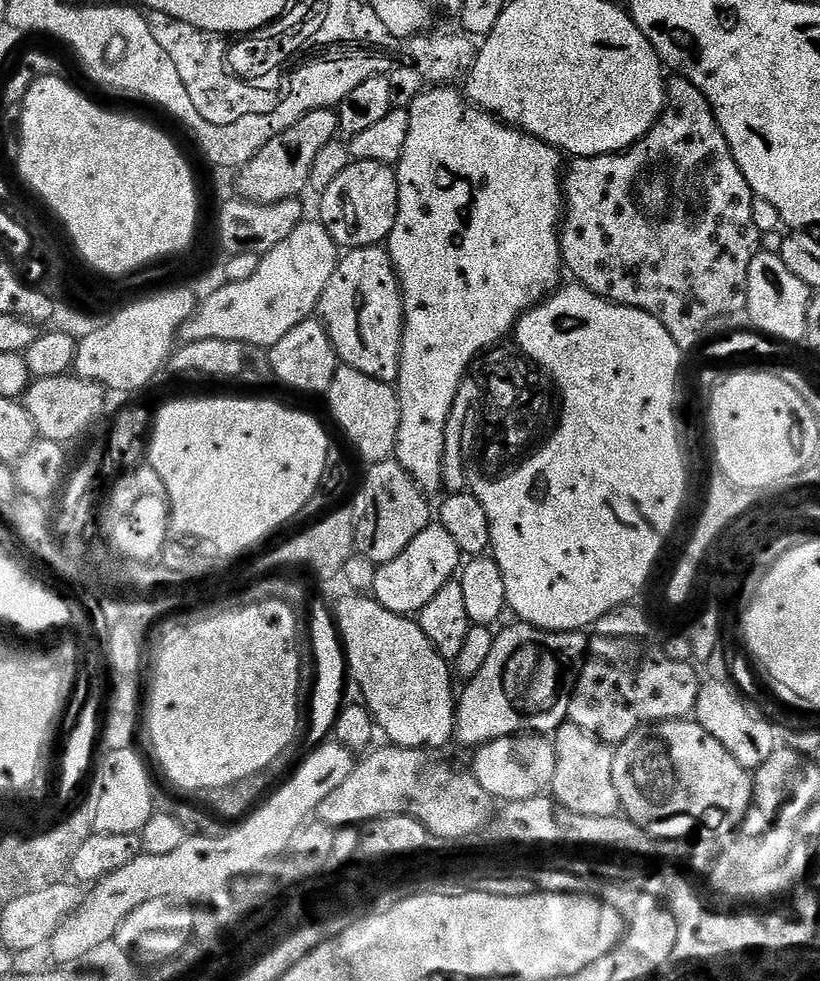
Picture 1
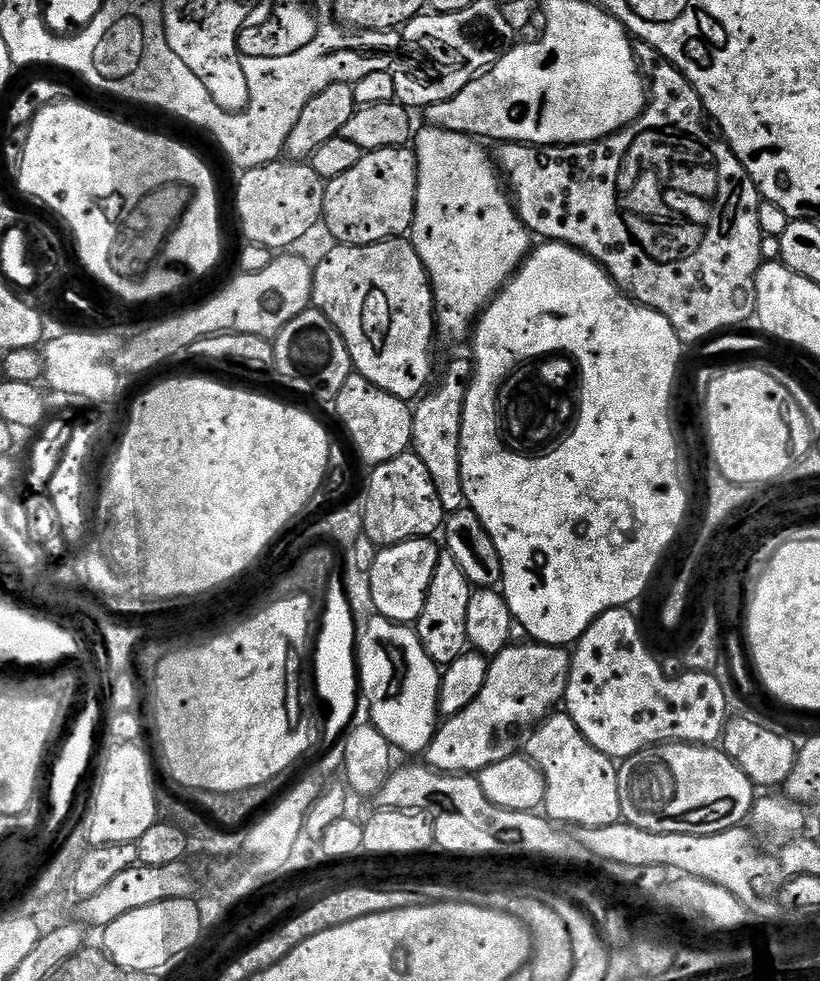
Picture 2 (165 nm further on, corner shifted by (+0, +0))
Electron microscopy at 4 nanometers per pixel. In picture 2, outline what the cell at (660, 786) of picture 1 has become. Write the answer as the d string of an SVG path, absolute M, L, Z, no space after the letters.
M656 744L619 761L616 773L623 823L658 834L716 836L743 825L758 799L752 779L719 747L707 744Z

